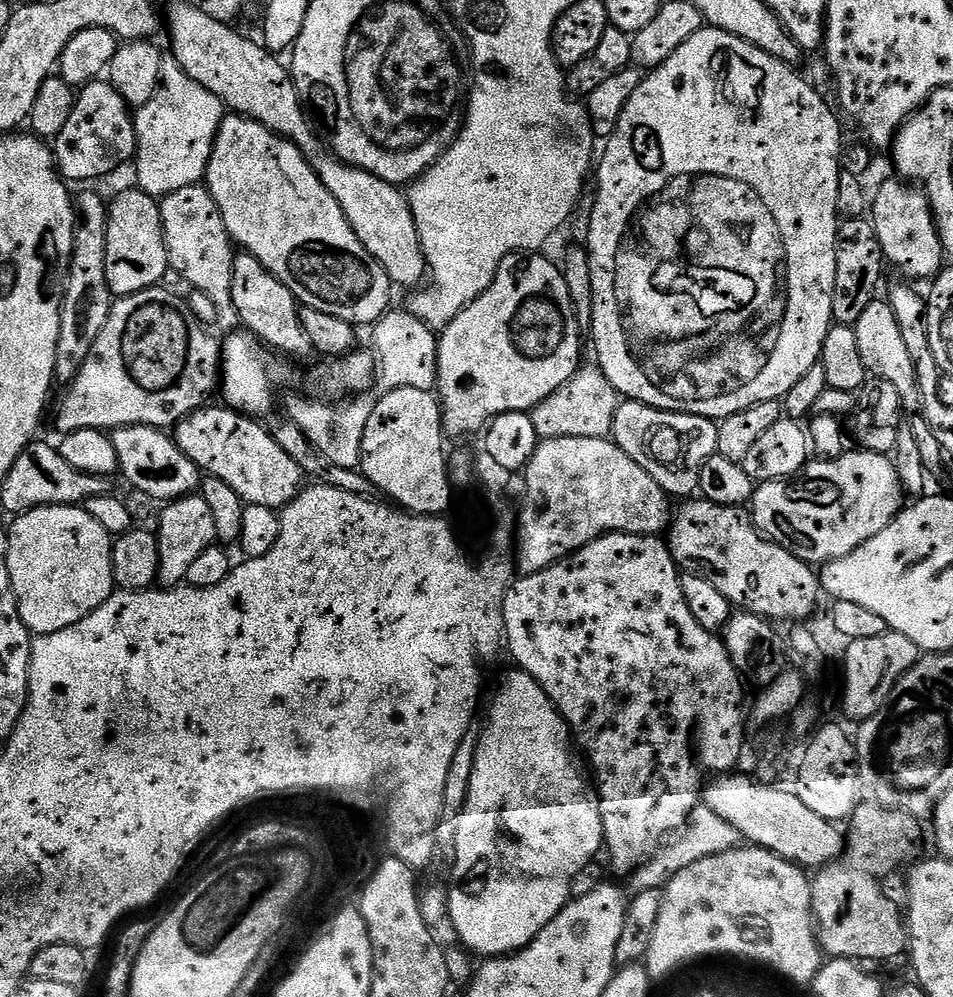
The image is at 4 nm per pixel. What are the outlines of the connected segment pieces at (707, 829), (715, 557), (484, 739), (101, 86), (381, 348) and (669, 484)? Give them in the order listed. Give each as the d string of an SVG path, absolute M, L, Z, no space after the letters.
M699 804L691 812L684 828L669 839L668 843L670 844L661 845L653 853L650 862L641 864L635 872L631 873L630 881L632 880L634 890L637 893L663 889L680 870L693 865L694 862L701 861L702 858L713 857L714 854L725 853L726 850L737 848L741 842L742 837L738 830L730 825L730 822L723 821L718 814L703 804Z
M688 498L681 504L684 505L677 512L675 509L666 532L666 543L677 568L689 576L706 578L737 609L763 616L765 620L809 619L807 616L822 597L820 578L813 565L766 539L743 507L715 504L703 498Z
M515 670L504 681L500 684L500 689L496 692L496 697L492 700L492 709L488 712L488 721L484 724L484 733L481 731L479 733L476 742L476 757L474 758L474 774L470 774L470 790L466 794L466 806L462 810L462 814L458 818L458 834L456 835L456 847L454 849L454 857L456 856L456 861L452 864L452 881L446 884L446 891L448 893L448 914L447 921L452 924L452 931L455 932L457 941L464 948L476 958L495 958L497 956L510 956L514 952L520 951L521 948L526 947L527 944L535 944L540 939L542 930L553 927L556 915L560 911L567 909L569 907L570 901L572 900L572 891L570 890L570 882L574 882L574 874L578 874L578 870L582 870L582 866L593 863L597 859L596 855L601 855L602 849L604 848L604 827L602 826L602 810L600 809L600 796L596 793L593 781L590 779L589 773L584 772L580 769L580 764L576 761L576 756L572 753L572 748L574 749L573 741L570 739L570 733L568 731L568 726L565 724L564 719L561 718L560 712L552 704L552 699L545 694L542 690L542 686L538 683L534 677L529 674L529 672L523 670Z
M107 79L85 84L76 92L76 105L62 134L54 138L56 170L65 181L100 180L116 172L136 155L136 121L118 90Z
M393 307L383 318L371 325L372 348L376 362L374 388L377 393L393 392L395 388L433 391L438 378L438 336L422 318L403 307Z
M621 403L620 409L616 412L612 436L615 437L614 443L623 452L630 454L630 458L634 458L634 462L638 462L638 466L642 466L642 470L646 470L646 474L650 474L650 478L654 478L654 482L658 482L662 491L672 498L675 496L680 496L679 498L691 497L700 487L702 466L711 456L717 455L717 421L707 420L685 412L663 412L645 404Z

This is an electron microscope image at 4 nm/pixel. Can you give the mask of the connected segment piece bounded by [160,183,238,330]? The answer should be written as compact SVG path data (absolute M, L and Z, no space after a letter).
M203 183L174 190L160 200L162 230L168 251L168 263L192 288L197 288L216 307L216 316L224 330L237 327L236 311L230 294L230 278L234 278L236 252L232 236L222 222L222 214Z

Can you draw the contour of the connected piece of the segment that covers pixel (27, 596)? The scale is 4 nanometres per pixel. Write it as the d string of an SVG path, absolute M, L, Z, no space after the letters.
M53 504L50 508L35 508L29 512L17 515L13 520L16 521L10 524L8 528L8 573L10 574L10 582L18 602L18 614L22 618L24 625L28 627L29 632L36 636L45 636L46 634L54 634L58 630L66 630L66 626L74 626L74 622L82 622L82 618L86 618L91 612L98 610L98 606L102 606L102 602L106 602L109 596L112 595L114 591L112 583L112 546L114 540L106 529L103 529L87 513L83 506Z

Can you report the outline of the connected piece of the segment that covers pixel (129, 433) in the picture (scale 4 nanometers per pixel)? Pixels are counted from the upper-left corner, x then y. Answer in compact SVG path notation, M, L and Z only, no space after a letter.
M139 424L117 428L111 433L111 438L114 454L118 454L119 475L124 475L142 495L171 502L193 495L201 487L200 467L178 450L175 439L167 431Z

